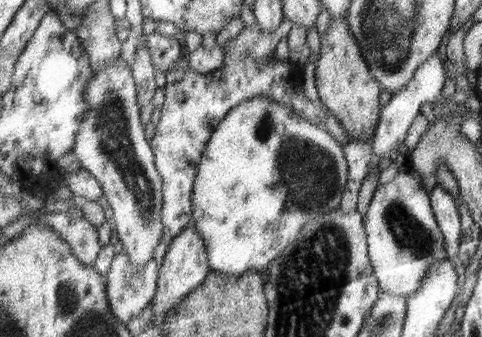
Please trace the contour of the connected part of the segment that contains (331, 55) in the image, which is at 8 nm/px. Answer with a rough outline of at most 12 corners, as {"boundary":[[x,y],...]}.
{"boundary":[[330,18],[319,102],[348,140],[372,140],[382,86],[346,18]]}

